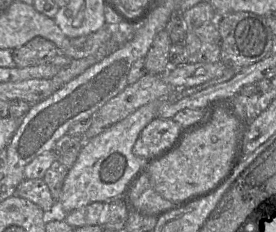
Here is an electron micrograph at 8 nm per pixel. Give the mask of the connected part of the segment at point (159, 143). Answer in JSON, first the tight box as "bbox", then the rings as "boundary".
{"bbox":[132,119,184,159],"boundary":[[[153,119],[138,136],[132,149],[133,154],[145,159],[168,148],[181,136],[184,127],[173,119]]]}

